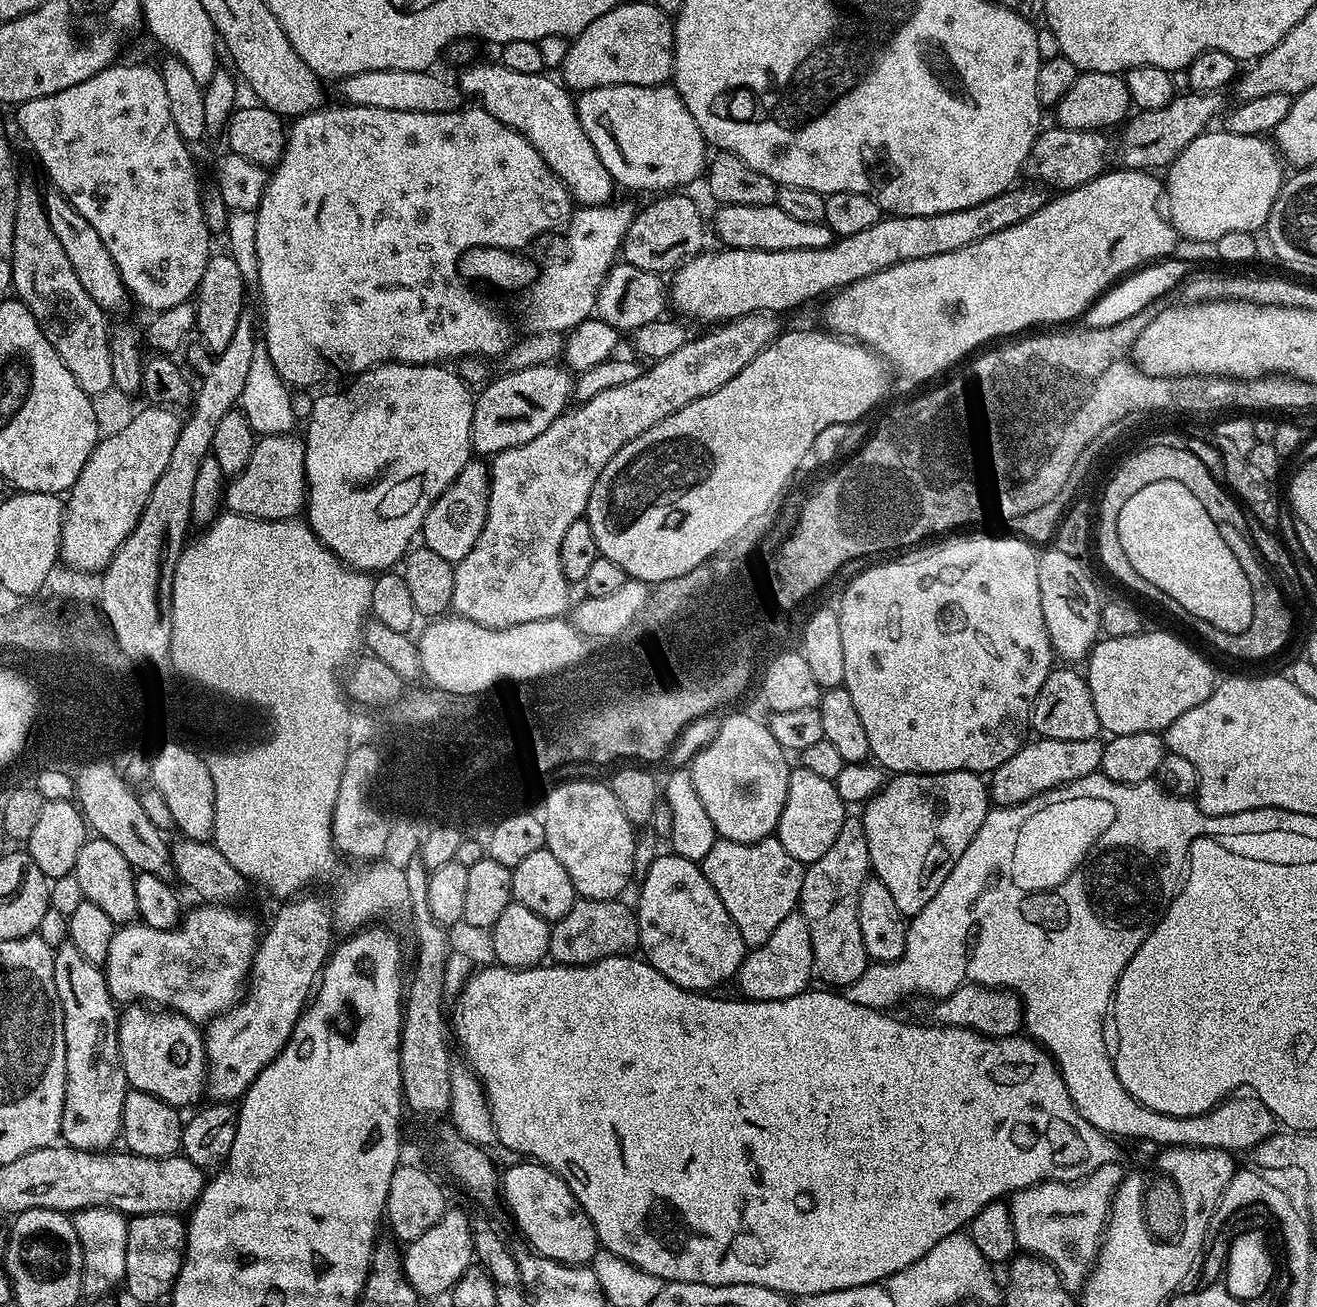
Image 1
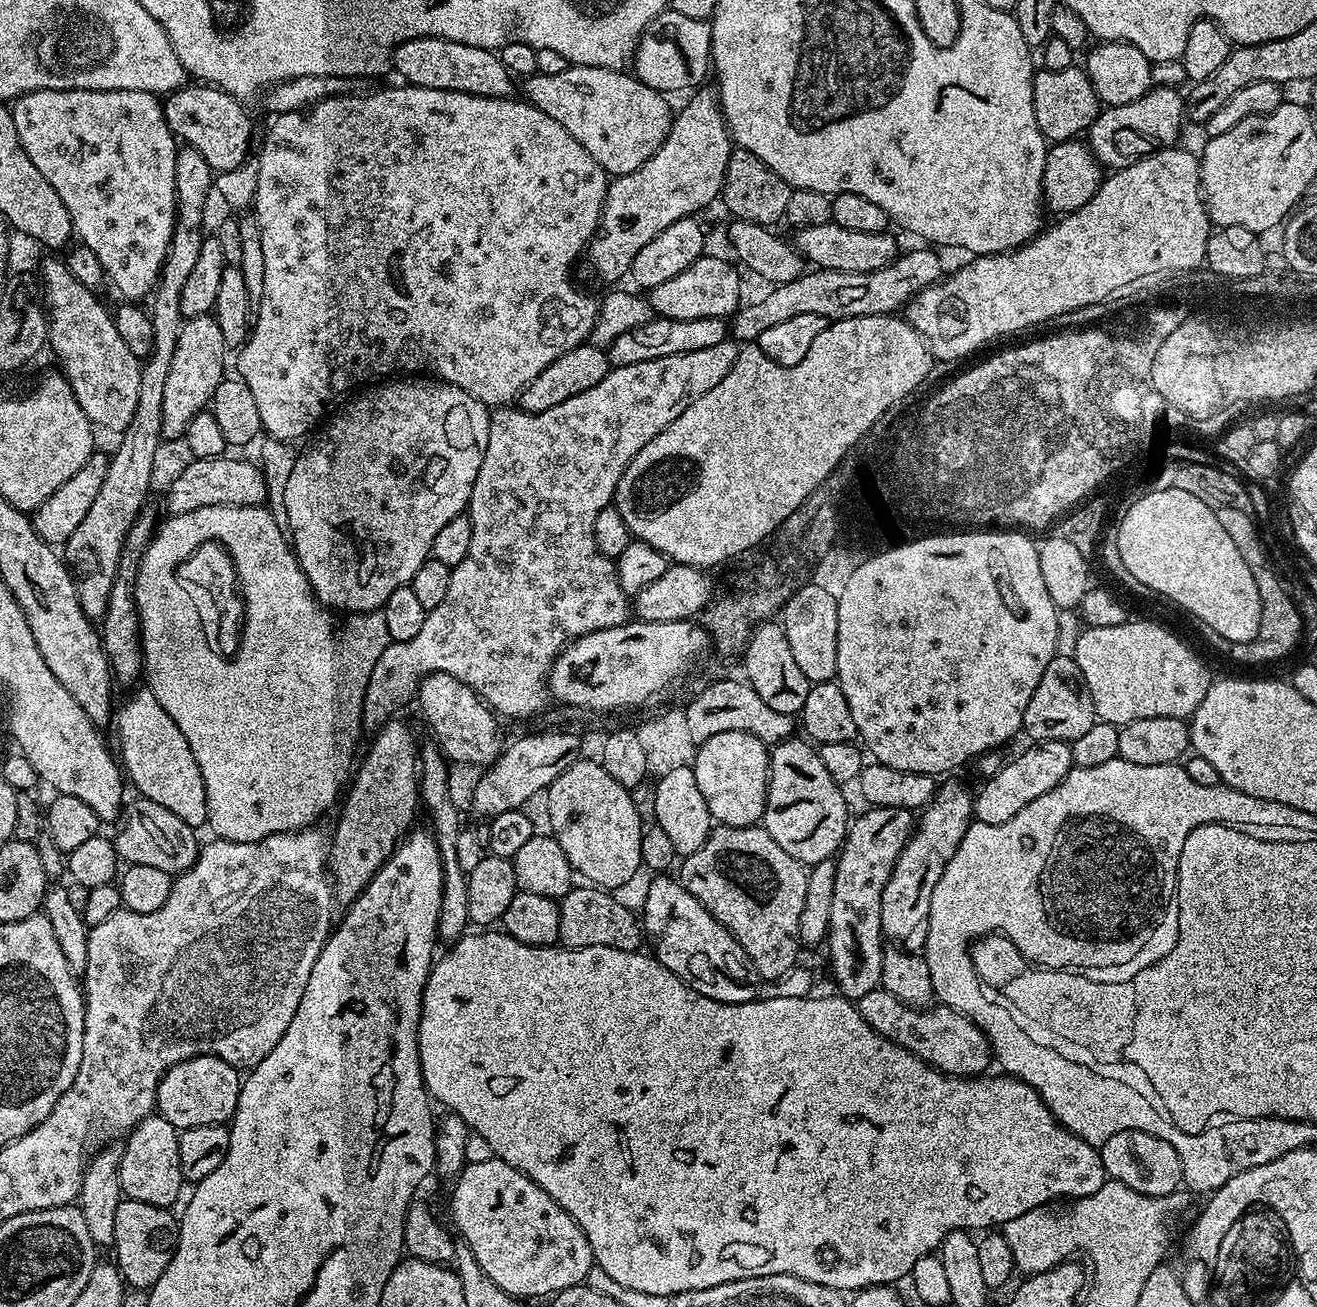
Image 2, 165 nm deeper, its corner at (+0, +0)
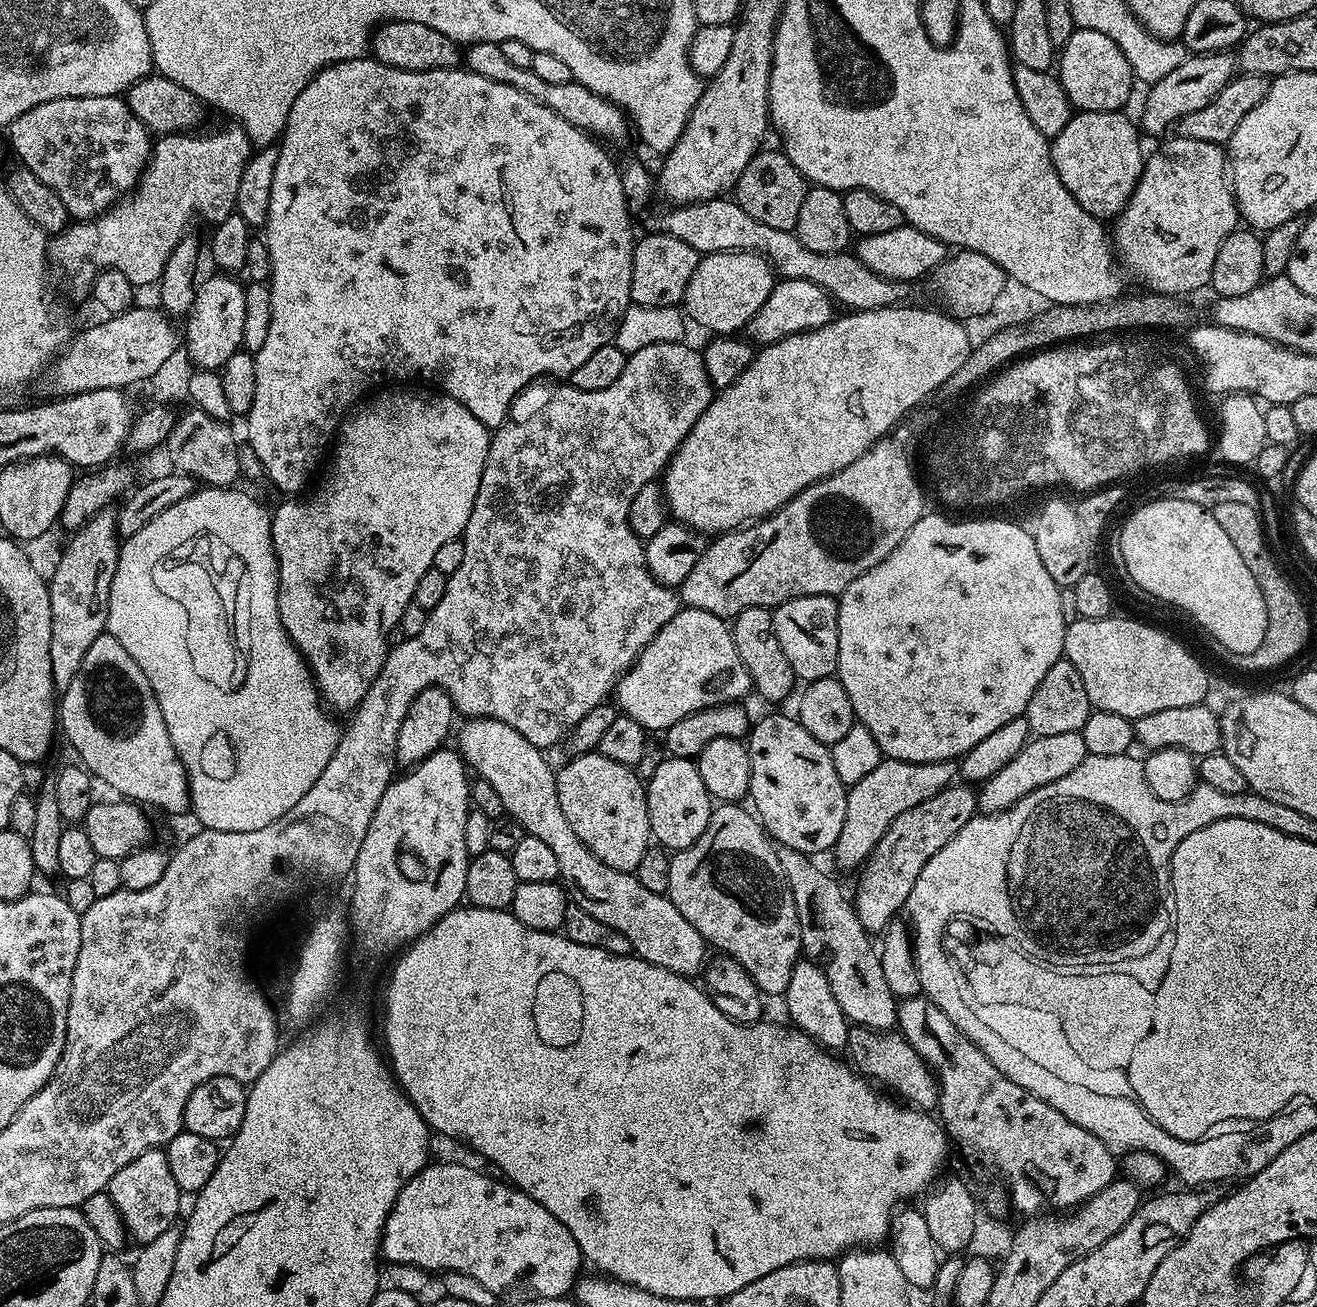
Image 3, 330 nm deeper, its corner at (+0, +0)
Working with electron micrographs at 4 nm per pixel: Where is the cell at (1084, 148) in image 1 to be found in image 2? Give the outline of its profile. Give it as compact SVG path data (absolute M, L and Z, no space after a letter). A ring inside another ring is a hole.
M1153 86L1142 98L1126 102L1126 106L1105 107L1090 125L1086 133L1086 143L1096 155L1096 161L1105 169L1125 168L1138 162L1151 152L1170 148L1177 143L1180 127L1186 120L1186 100L1178 94L1175 87Z

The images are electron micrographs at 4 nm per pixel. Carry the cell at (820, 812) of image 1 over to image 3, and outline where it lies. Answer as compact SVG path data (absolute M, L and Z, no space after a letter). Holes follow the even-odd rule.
M780 712L762 717L757 724L755 721L746 737L746 743L750 758L748 796L752 800L751 807L755 815L769 837L777 845L809 854L824 852L827 848L828 851L835 849L838 834L842 834L842 822L846 818L848 788L834 770L829 745L818 742L818 738L804 729L795 715L783 716Z

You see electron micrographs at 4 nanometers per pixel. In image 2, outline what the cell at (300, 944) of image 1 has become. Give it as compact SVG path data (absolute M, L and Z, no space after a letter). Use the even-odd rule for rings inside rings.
M393 718L377 729L373 736L376 737L364 761L362 756L343 793L336 829L330 832L328 870L335 899L339 903L341 900L344 906L359 896L370 878L374 878L374 874L392 857L392 851L413 827L412 819L421 803L418 743L411 726L403 724L400 718Z

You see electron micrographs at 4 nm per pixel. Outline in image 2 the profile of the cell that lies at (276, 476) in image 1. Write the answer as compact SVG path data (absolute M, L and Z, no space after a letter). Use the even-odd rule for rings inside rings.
M224 456L218 458L210 458L209 460L198 460L195 458L189 459L189 464L177 474L172 480L172 485L168 488L168 512L171 515L177 516L178 514L190 514L190 510L198 510L202 506L254 506L255 508L261 507L267 498L267 486L264 484L264 472L259 463L254 462L251 464L248 460L228 460Z

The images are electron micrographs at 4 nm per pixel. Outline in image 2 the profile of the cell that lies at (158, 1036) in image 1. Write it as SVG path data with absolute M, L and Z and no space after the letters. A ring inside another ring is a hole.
M195 1056L166 1070L158 1082L155 1111L177 1130L228 1124L238 1110L241 1083L242 1076L235 1064L227 1064L217 1056Z

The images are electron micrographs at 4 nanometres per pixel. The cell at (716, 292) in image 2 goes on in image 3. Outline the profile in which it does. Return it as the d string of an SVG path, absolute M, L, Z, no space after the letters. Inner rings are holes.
M710 252L701 255L694 274L690 274L690 282L684 291L682 301L683 311L687 319L692 320L700 328L712 332L708 334L736 334L747 329L750 318L762 310L766 298L770 298L770 290L776 285L777 277L772 271L765 256L759 256L757 252Z

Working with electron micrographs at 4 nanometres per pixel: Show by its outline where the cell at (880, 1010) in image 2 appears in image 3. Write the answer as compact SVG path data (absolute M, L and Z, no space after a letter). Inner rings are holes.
M852 1024L848 1030L846 1056L863 1075L881 1085L889 1084L890 1087L897 1088L901 1092L899 1095L915 1107L932 1110L939 1105L940 1085L936 1083L936 1076L927 1062L916 1053L914 1046L910 1046L910 1042L901 1036L899 1031L877 1030L867 1028L864 1024Z

